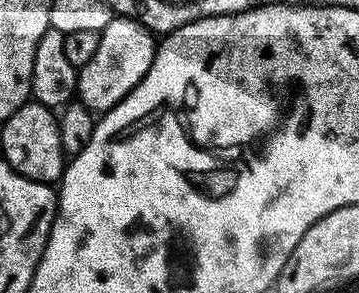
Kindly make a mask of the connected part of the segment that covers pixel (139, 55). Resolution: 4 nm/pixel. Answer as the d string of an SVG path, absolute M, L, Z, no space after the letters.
M113 17L104 31L96 55L88 66L78 69L77 99L94 112L107 112L138 85L151 68L157 52L153 33L139 21Z

